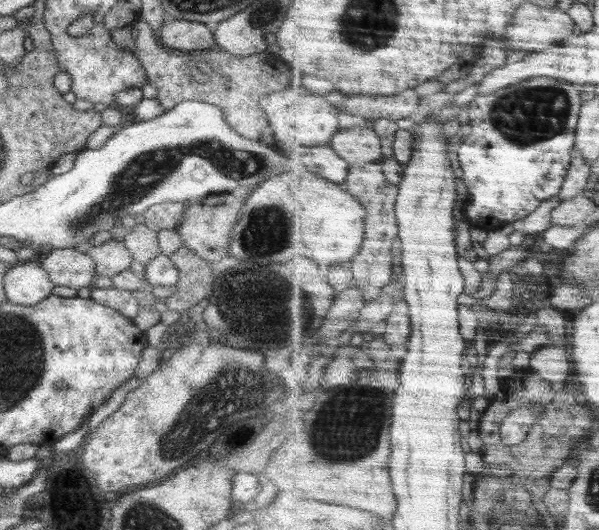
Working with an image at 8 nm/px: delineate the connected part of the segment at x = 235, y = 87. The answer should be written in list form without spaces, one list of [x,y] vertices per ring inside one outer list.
[[[139,18],[131,25],[139,30],[132,51],[133,56],[137,57],[151,84],[158,90],[157,99],[161,101],[165,112],[183,101],[198,100],[213,104],[222,109],[234,132],[247,140],[258,141],[257,138],[263,138],[259,134],[269,126],[265,118],[266,113],[259,106],[259,100],[270,92],[295,88],[295,76],[301,76],[303,88],[305,73],[296,73],[294,69],[290,69],[287,63],[276,55],[274,49],[260,52],[257,56],[233,56],[221,48],[203,49],[196,56],[195,52],[189,55],[189,51],[182,50],[175,54],[157,41],[153,36],[154,30],[145,19]]]

